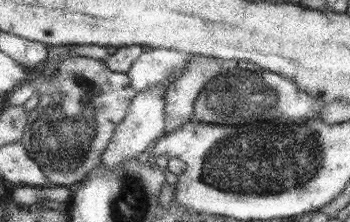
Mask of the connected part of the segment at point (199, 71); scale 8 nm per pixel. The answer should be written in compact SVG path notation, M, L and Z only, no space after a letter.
M194 55L188 62L186 71L180 74L167 93L168 118L194 116L197 99L206 84L223 72L222 63L215 57Z

